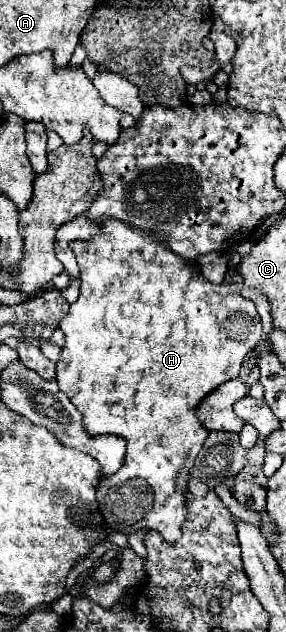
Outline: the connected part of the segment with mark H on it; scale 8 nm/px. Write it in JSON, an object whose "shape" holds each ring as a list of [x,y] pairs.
{"shape":[[[109,218],[109,222],[101,224],[101,234],[97,234],[89,242],[71,242],[71,250],[77,256],[81,288],[79,288],[79,298],[71,304],[69,312],[59,322],[59,328],[65,332],[65,346],[63,346],[61,358],[57,362],[57,384],[65,394],[69,394],[71,402],[83,414],[83,426],[89,432],[89,436],[117,434],[117,436],[127,440],[127,452],[125,452],[123,466],[111,476],[101,474],[101,480],[97,484],[97,502],[99,502],[99,510],[103,512],[103,526],[107,530],[117,530],[117,532],[123,532],[127,536],[137,532],[137,530],[147,530],[147,532],[155,530],[163,536],[163,540],[167,544],[173,544],[175,540],[181,538],[181,524],[185,522],[185,516],[187,516],[185,514],[187,506],[185,506],[183,494],[185,494],[187,482],[189,482],[189,470],[191,470],[189,460],[195,458],[195,454],[201,450],[201,446],[209,434],[207,428],[197,418],[197,406],[217,386],[221,386],[223,382],[227,382],[239,374],[243,358],[251,352],[253,346],[259,344],[261,318],[255,310],[255,304],[241,296],[237,284],[227,284],[227,282],[211,284],[199,272],[195,262],[185,260],[185,258],[177,258],[177,254],[169,254],[169,250],[165,250],[165,246],[161,246],[161,242],[153,242],[153,238],[149,238],[149,234],[141,234],[141,230],[129,230],[129,226],[125,226],[123,222],[113,222]]]}

